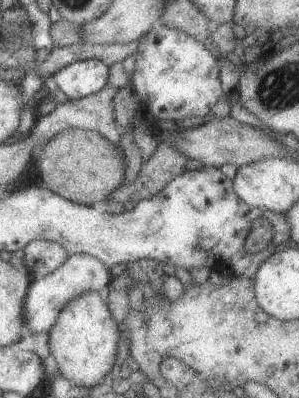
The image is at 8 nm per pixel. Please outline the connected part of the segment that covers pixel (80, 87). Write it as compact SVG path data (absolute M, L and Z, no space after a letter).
M101 60L78 61L54 74L57 86L70 99L96 94L109 84L110 67Z

